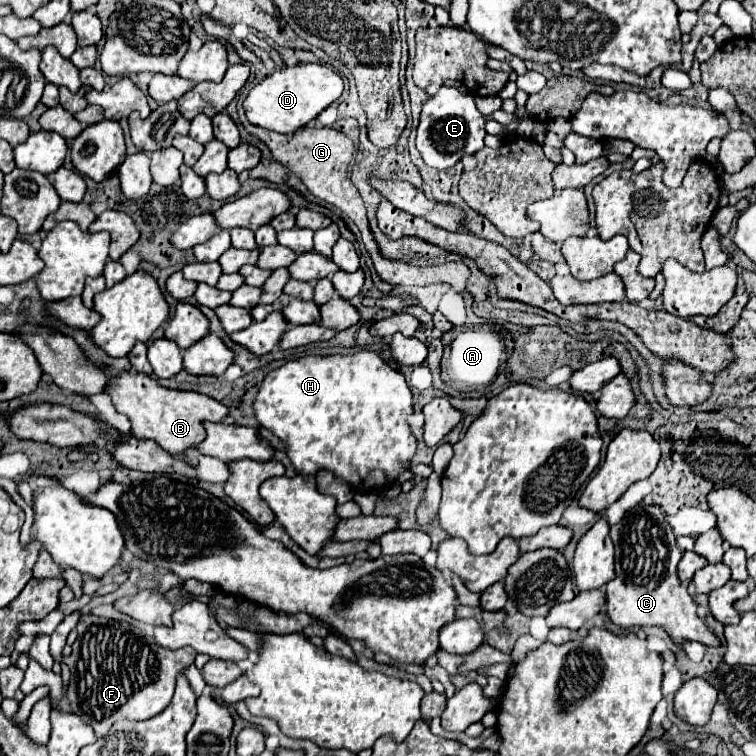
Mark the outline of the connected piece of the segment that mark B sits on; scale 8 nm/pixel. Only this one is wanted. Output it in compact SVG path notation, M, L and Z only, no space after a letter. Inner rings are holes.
M124 371L118 377L110 379L106 391L116 405L116 411L124 413L132 421L132 433L138 439L152 439L172 455L184 455L188 449L202 443L206 437L204 421L222 423L222 419L228 415L226 405L206 395L194 391L164 389L152 377L136 371Z

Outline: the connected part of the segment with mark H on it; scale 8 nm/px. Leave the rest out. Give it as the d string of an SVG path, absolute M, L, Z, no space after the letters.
M360 351L356 355L308 355L290 361L264 379L254 411L262 427L270 429L288 445L288 457L300 475L316 475L320 469L330 469L336 477L344 477L356 491L382 491L390 479L408 469L416 453L416 439L410 433L408 417L412 415L412 393L404 375L392 369L374 351Z

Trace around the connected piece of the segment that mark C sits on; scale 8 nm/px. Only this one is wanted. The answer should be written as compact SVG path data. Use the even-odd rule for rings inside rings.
M656 505L632 507L618 525L610 527L610 537L612 537L614 547L616 547L616 577L606 585L606 605L608 605L608 617L612 619L612 623L622 627L622 629L628 629L632 625L636 625L636 627L658 625L670 635L670 639L678 647L682 647L686 641L698 641L702 645L720 647L718 637L698 617L698 613L696 613L698 603L686 591L686 587L682 587L682 583L678 579L676 565L680 561L680 549L676 547L676 537L674 537L672 529L666 521L664 511Z

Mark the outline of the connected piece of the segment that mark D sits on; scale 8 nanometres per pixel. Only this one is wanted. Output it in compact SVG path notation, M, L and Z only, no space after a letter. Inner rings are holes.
M300 63L296 67L284 67L282 71L276 71L258 83L244 99L244 111L252 125L288 135L300 127L306 127L330 103L334 103L342 95L342 87L342 77L332 67Z

